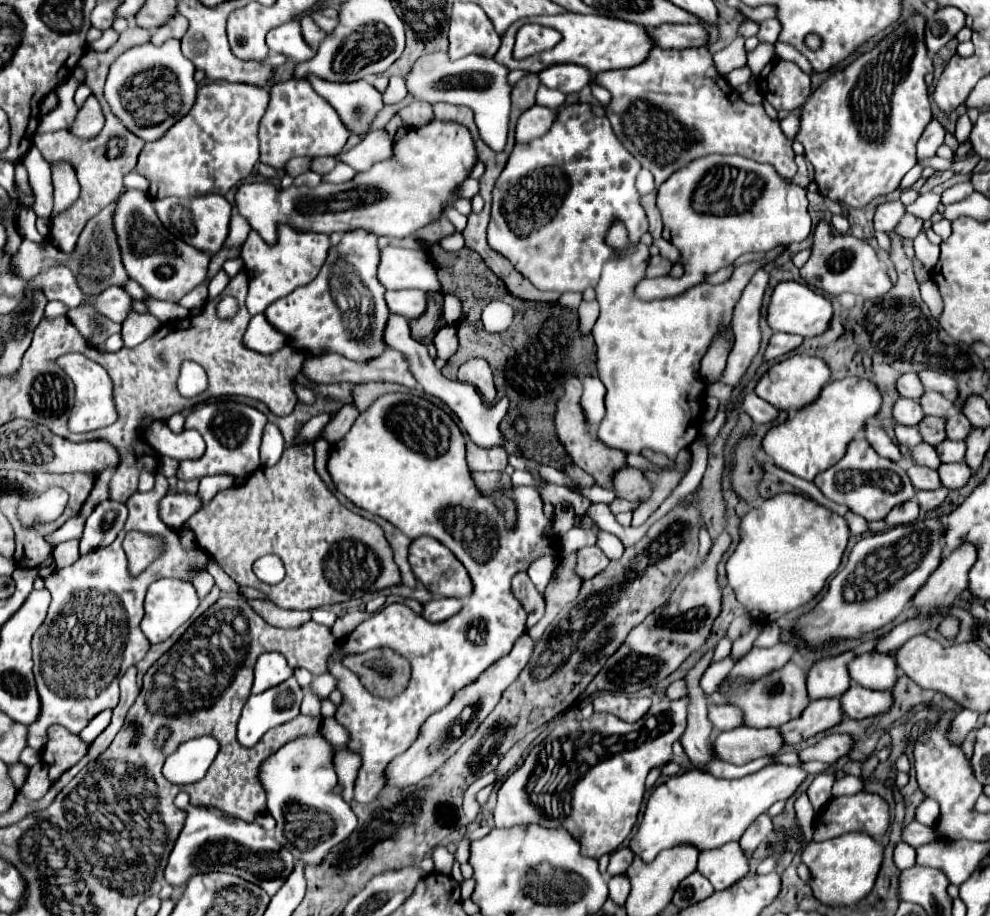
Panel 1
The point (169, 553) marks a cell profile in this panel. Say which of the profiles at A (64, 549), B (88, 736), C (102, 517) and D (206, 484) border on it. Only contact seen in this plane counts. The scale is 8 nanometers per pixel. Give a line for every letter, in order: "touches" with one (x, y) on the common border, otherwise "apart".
A: touches (68, 565)
B: touches (92, 718)
C: touches (115, 537)
D: apart

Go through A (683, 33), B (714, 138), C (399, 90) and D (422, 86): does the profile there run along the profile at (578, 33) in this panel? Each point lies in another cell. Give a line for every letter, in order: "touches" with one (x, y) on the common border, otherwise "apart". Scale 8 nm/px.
A: touches (647, 37)
B: touches (625, 67)
C: apart
D: touches (501, 63)

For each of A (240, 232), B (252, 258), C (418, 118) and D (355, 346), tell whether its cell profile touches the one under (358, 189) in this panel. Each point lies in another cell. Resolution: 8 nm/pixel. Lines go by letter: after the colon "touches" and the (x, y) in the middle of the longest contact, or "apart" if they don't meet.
A: touches (245, 218)
B: touches (288, 225)
C: touches (422, 124)
D: touches (361, 228)

